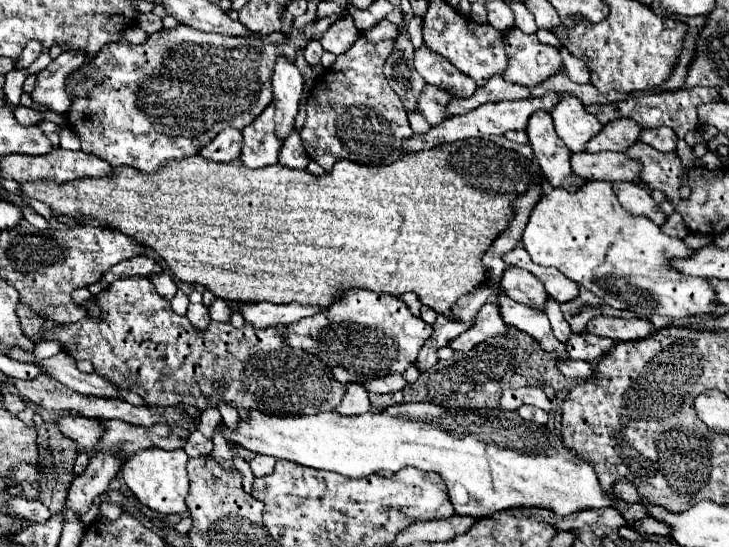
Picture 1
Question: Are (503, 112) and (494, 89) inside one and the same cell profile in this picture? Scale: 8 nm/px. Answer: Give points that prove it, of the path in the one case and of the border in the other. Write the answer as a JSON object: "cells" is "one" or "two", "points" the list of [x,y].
{"cells":"two","points":[[451,116],[469,113],[485,104],[498,104],[500,101],[505,100],[529,99],[531,96]]}

